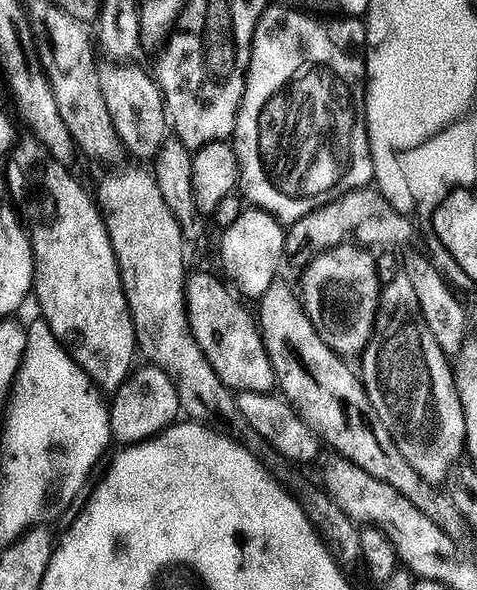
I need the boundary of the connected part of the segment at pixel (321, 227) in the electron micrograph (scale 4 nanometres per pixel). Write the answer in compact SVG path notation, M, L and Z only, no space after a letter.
M380 189L377 190L357 190L355 192L349 193L347 196L339 199L337 202L333 202L327 206L322 205L321 207L318 207L316 211L314 211L311 215L305 216L303 219L296 221L290 228L292 230L288 231L287 237L286 237L286 249L288 250L288 253L301 263L301 266L306 265L307 263L311 262L314 258L320 256L320 254L323 254L325 252L330 251L331 249L335 249L339 246L344 245L345 243L348 243L351 239L351 237L354 236L356 240L354 240L358 245L361 245L365 248L395 248L397 246L401 246L403 244L409 243L413 238L413 232L415 236L415 226L412 222L412 219L405 215L394 203L392 200L389 200L386 198L384 191L381 191Z

